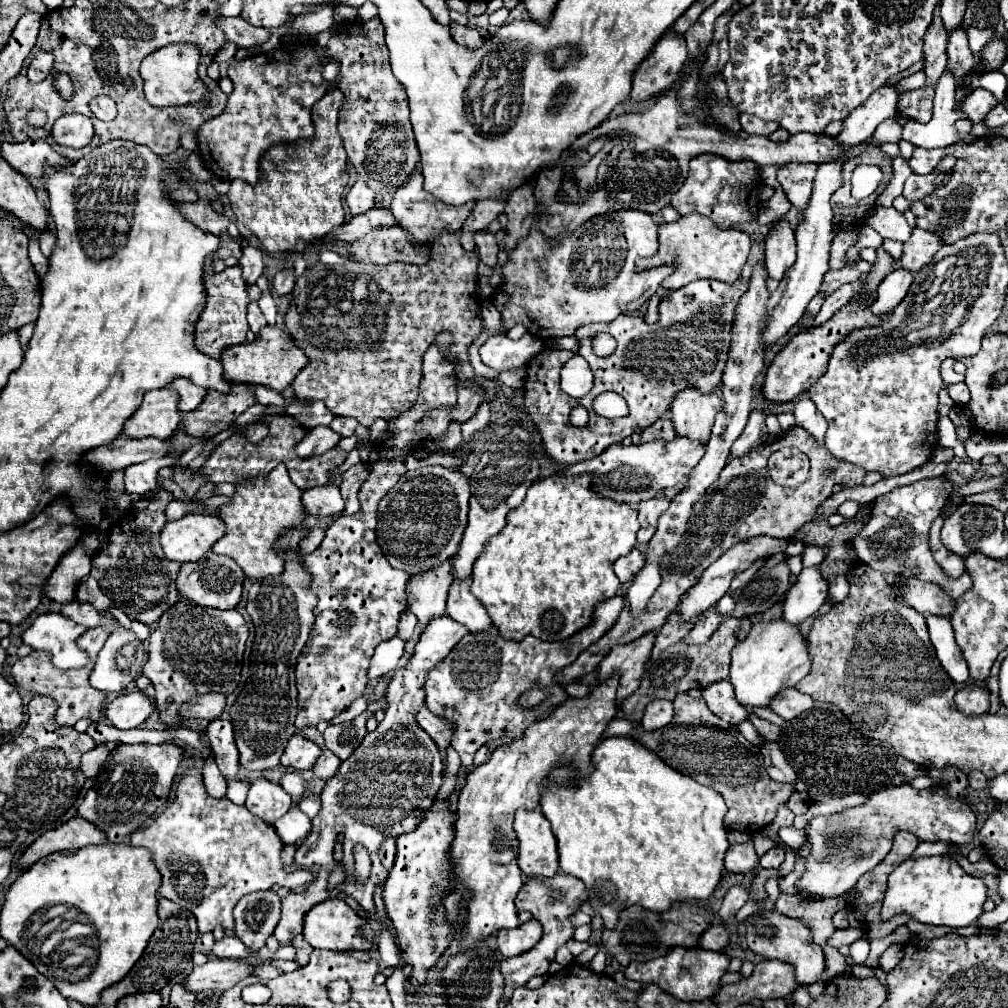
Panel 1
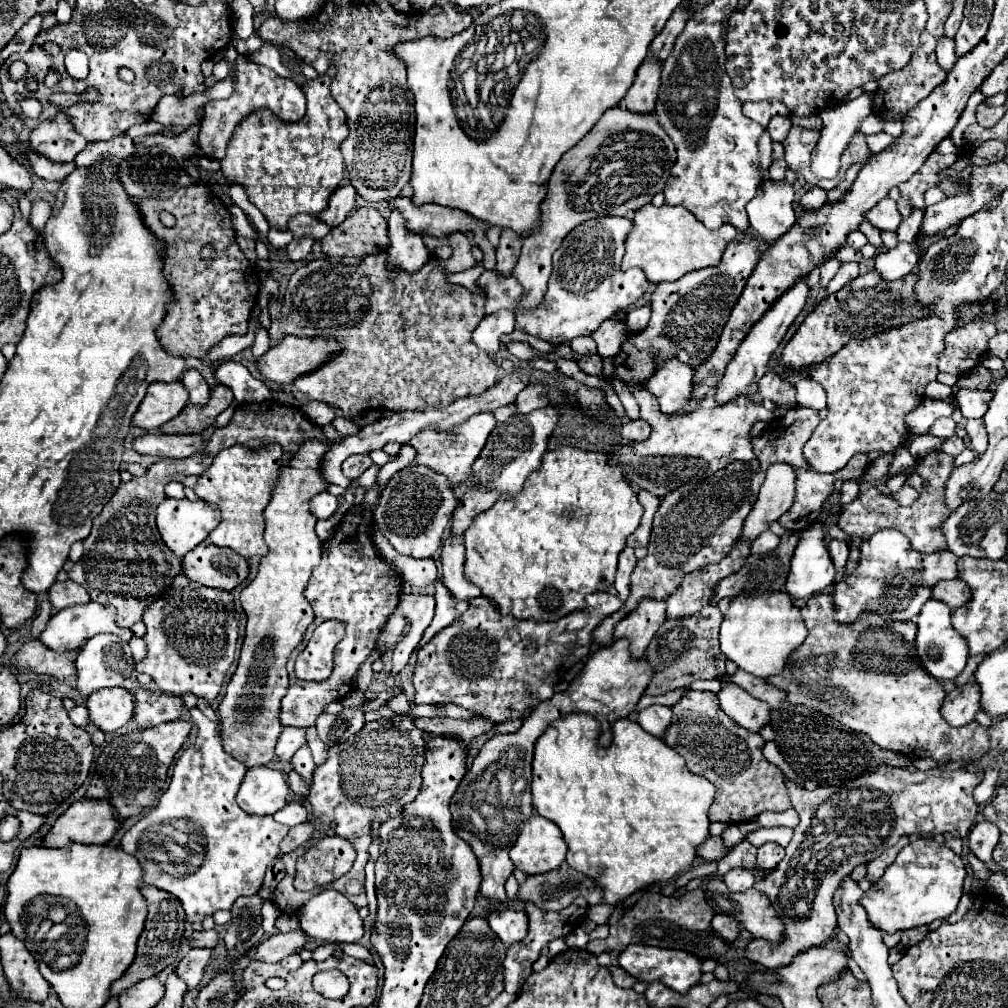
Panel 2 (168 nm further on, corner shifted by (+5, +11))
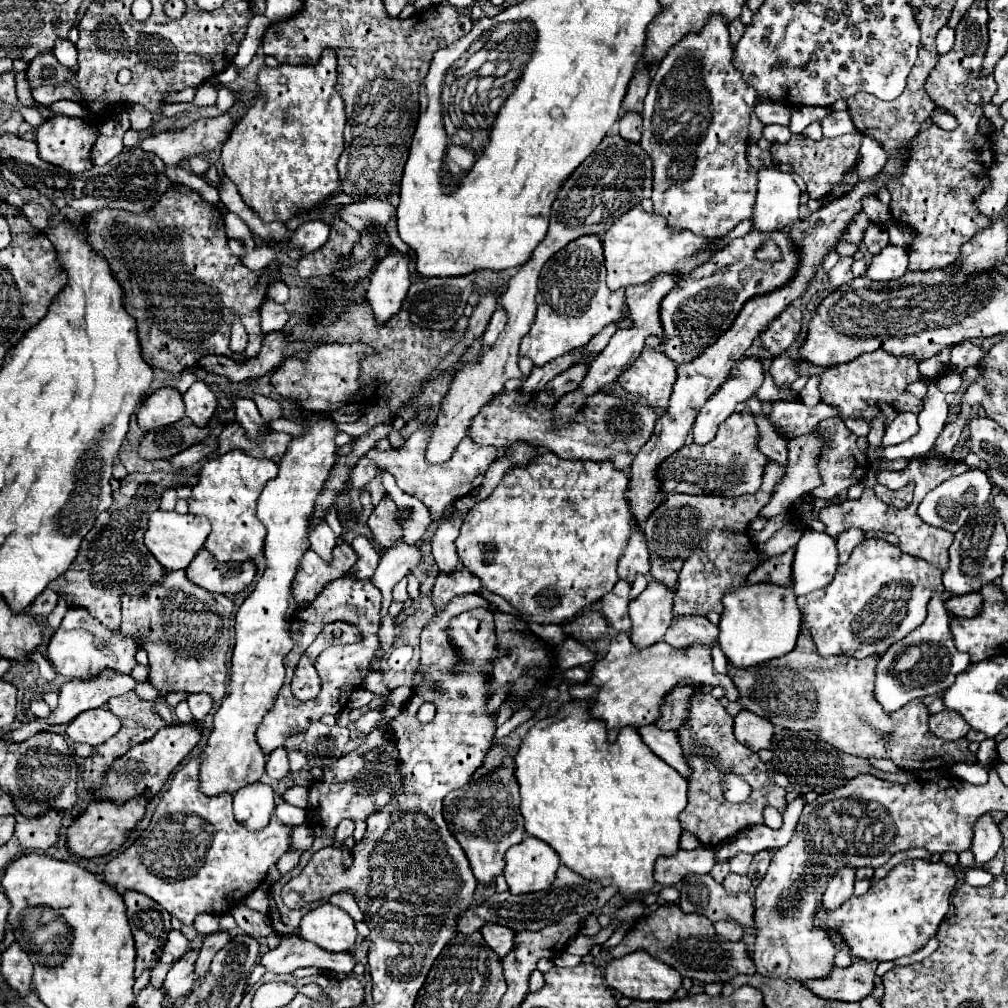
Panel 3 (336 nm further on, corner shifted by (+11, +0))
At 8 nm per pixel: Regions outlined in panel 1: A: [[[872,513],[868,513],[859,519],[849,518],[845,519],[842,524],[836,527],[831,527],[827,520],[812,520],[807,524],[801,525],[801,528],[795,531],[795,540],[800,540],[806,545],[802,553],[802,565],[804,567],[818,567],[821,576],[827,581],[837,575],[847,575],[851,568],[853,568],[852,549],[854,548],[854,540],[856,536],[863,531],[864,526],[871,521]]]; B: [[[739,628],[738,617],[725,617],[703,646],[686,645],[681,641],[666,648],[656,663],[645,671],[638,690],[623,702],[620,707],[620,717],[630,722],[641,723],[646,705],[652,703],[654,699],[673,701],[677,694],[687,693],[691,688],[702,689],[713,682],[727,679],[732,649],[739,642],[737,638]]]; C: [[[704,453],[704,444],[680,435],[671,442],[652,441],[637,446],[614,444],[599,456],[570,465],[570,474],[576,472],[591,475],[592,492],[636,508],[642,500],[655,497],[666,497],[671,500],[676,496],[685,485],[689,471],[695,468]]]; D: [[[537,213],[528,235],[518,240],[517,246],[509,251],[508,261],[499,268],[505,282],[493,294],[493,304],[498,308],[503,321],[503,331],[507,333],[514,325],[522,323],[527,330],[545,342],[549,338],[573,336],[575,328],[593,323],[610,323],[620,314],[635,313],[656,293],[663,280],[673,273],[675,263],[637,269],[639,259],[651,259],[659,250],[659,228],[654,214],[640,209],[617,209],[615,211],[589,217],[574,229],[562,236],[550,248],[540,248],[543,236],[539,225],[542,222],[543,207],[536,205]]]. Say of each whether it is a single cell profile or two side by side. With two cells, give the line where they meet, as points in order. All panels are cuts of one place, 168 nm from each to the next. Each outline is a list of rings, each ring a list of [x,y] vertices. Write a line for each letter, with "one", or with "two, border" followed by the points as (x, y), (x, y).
A: two, border (806, 545), (817, 545), (822, 550), (824, 554), (823, 559), (818, 566)
B: one
C: one
D: one

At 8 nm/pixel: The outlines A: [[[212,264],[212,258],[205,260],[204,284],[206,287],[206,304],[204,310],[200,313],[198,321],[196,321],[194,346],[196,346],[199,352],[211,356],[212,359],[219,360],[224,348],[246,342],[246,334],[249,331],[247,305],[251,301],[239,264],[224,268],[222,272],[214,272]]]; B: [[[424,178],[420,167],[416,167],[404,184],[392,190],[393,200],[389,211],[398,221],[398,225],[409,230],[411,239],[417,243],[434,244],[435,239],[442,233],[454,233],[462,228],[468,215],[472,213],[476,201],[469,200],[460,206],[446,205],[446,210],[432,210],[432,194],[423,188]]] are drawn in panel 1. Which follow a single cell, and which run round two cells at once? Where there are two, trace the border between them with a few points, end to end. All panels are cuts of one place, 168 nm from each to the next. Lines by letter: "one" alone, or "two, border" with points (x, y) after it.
A: one
B: one

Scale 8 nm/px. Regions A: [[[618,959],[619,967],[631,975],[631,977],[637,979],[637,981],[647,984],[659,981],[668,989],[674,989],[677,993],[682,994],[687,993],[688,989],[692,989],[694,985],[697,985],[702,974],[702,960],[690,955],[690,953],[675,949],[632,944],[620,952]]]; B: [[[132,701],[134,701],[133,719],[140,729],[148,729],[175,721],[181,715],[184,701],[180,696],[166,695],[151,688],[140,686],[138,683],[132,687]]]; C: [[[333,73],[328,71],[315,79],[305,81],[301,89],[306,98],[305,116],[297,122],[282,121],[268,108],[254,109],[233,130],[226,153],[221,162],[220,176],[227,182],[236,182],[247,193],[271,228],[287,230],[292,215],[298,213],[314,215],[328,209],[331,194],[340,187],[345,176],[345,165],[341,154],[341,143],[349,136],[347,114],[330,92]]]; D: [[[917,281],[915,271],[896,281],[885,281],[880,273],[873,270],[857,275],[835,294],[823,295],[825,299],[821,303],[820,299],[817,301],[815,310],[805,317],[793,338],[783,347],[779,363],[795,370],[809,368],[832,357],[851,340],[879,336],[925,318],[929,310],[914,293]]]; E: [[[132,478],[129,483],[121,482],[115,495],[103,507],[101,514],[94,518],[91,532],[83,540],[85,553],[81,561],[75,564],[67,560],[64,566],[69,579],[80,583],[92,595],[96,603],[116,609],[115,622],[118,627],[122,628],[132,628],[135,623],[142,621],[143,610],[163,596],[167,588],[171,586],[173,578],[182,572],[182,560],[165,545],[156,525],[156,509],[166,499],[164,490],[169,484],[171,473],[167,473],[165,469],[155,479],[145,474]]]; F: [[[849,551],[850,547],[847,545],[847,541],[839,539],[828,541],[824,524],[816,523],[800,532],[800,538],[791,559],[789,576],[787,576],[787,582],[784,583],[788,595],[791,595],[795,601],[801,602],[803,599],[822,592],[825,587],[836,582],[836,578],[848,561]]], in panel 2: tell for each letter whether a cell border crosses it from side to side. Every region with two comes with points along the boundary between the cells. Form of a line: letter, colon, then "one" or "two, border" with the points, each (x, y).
A: one
B: one
C: one
D: one
E: one
F: two, border (827, 540), (830, 559), (840, 571)

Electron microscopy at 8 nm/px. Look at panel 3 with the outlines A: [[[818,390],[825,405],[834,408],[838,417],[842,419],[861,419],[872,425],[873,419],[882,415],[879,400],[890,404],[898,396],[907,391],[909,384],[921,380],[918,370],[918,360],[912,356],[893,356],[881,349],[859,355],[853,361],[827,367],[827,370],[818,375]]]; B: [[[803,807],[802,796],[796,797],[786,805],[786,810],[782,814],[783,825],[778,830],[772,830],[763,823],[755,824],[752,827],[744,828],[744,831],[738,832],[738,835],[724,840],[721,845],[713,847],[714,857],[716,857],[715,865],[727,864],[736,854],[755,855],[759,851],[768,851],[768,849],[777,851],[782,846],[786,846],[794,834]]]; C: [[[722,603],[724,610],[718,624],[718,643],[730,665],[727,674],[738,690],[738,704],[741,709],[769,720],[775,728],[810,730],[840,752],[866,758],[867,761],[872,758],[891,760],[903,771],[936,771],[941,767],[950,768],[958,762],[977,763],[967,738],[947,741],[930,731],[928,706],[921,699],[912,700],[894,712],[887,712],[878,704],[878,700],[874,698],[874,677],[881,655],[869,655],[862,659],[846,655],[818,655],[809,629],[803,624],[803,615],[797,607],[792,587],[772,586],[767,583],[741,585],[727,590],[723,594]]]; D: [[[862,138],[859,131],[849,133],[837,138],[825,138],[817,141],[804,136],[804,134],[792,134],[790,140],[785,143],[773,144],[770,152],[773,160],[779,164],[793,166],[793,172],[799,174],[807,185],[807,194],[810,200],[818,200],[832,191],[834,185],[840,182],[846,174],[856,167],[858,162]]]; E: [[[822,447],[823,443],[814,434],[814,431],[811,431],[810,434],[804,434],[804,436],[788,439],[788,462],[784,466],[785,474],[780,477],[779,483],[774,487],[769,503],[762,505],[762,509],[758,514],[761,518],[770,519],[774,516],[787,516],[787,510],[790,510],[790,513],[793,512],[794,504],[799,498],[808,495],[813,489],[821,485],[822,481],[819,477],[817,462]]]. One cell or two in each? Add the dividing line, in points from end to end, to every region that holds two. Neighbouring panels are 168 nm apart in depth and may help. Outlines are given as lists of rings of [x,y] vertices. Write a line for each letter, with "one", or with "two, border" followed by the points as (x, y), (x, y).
A: one
B: one
C: two, border (803, 624), (799, 629), (794, 646), (787, 653), (752, 667), (736, 668), (730, 666)
D: one
E: one

